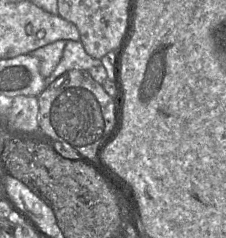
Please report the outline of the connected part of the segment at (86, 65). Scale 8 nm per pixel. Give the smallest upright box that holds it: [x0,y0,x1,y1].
[45,40,101,88]

